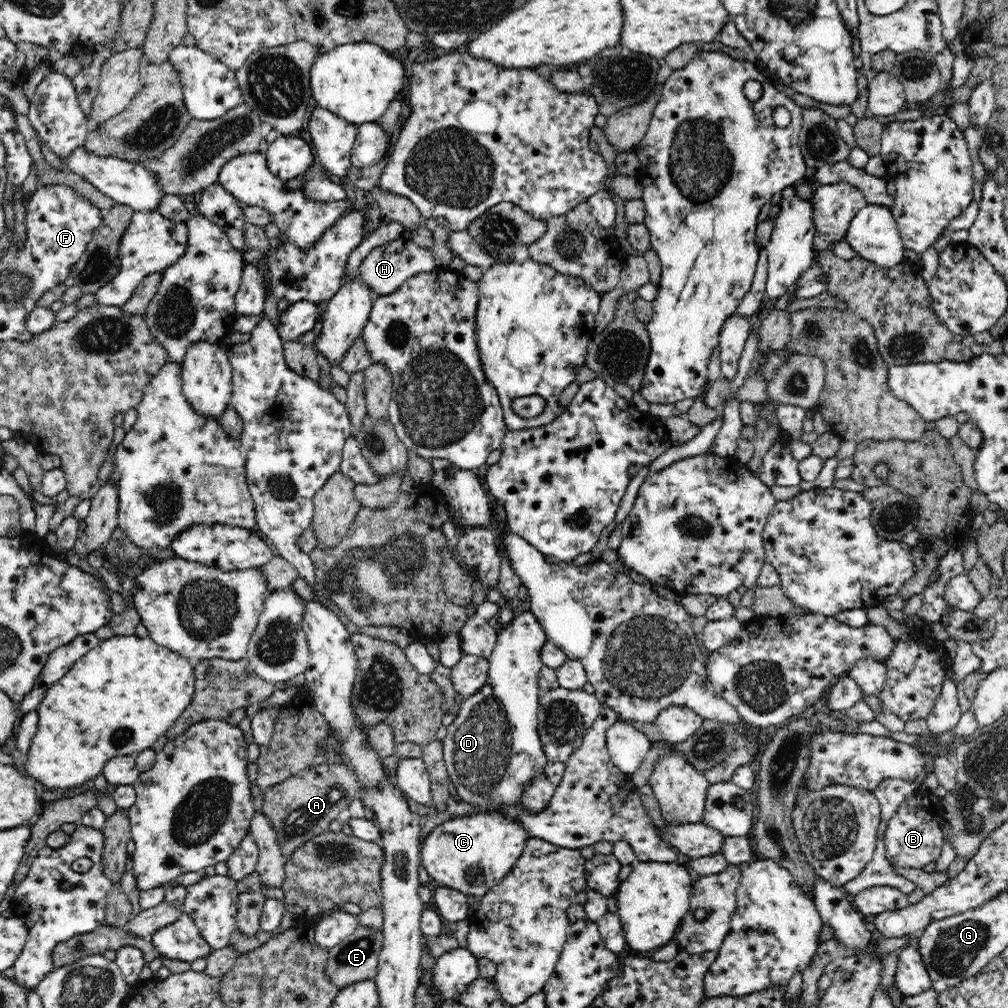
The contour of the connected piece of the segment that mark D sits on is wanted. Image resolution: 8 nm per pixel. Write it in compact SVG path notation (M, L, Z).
M530 611L520 614L517 618L511 620L509 625L503 626L503 629L497 636L497 644L494 648L492 655L487 660L489 661L488 680L486 684L472 696L460 698L459 704L456 706L454 713L458 714L458 717L447 727L448 734L442 740L442 750L444 755L444 763L446 763L446 770L449 776L449 780L454 783L456 788L456 794L460 796L460 799L464 803L470 805L476 805L480 807L480 812L497 812L500 807L504 805L520 805L522 792L524 792L525 786L530 784L530 781L543 772L544 765L547 763L546 753L543 751L541 738L538 733L538 707L539 698L542 693L538 686L539 672L543 668L541 660L542 648L547 644L546 634L541 628L538 618Z

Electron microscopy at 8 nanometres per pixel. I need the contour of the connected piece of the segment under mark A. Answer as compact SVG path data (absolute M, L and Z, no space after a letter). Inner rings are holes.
M324 762L268 788L263 793L261 810L276 832L277 843L284 858L288 859L300 845L328 831L330 822L338 818L338 814L359 795L359 791L360 783L350 767L342 763L328 765Z

